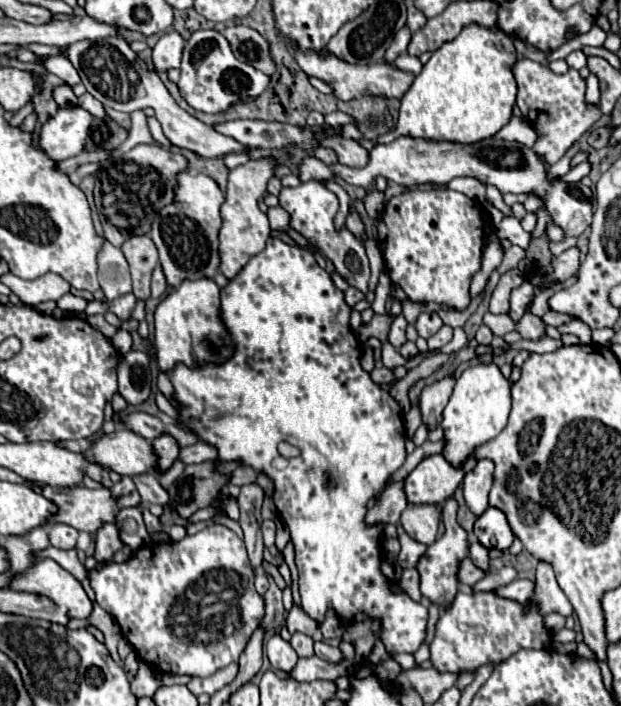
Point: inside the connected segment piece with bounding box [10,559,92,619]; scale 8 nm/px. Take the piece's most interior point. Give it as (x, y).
(47, 578)

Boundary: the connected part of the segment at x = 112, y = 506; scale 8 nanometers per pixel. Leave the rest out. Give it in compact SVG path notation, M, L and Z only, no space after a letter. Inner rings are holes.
M46 485L42 489L42 495L58 505L58 515L54 515L50 519L50 523L66 523L66 525L70 525L70 527L74 527L78 531L88 531L88 533L98 531L106 523L116 523L116 515L118 515L120 509L140 505L138 491L132 491L130 495L122 495L122 497L112 497L110 489L106 489L106 487L88 489L88 487L80 485L80 487L74 487L74 489L66 489L66 487L50 487L50 485Z

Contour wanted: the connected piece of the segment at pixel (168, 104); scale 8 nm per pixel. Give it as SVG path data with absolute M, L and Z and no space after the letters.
M108 37L108 39L84 39L68 47L68 59L76 67L76 71L82 77L82 83L86 85L86 91L92 93L98 101L104 103L104 107L112 107L118 111L132 113L136 109L152 107L156 111L156 119L160 121L164 135L168 141L176 147L190 149L198 153L200 157L218 157L226 153L238 153L248 151L246 145L240 145L238 141L218 133L214 127L202 123L200 119L192 117L184 109L176 105L176 101L166 91L164 83L160 81L158 73L148 69L146 63L130 49L130 45L122 37Z

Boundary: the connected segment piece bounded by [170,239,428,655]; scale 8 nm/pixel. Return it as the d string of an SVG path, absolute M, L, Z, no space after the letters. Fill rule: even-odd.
M268 239L266 249L252 257L250 263L222 289L222 321L226 323L228 331L234 335L236 341L236 353L234 359L230 359L230 363L222 365L222 367L200 367L200 369L188 369L178 365L172 373L170 373L170 381L176 389L176 399L182 403L180 409L180 419L182 419L182 427L186 429L194 429L194 433L202 439L208 441L210 445L218 447L218 457L222 461L236 461L240 459L242 463L254 467L256 471L262 471L266 475L270 475L274 479L276 485L276 509L280 511L280 517L286 521L288 531L292 535L292 543L294 543L294 551L296 551L296 567L300 573L300 597L302 597L302 609L318 623L322 623L326 619L328 611L334 611L336 617L340 617L342 621L352 623L354 615L364 613L368 619L376 619L380 621L380 639L388 651L388 655L398 655L398 653L416 653L418 647L424 643L426 637L426 619L428 619L428 609L422 603L412 601L406 593L396 593L392 587L392 581L382 573L380 565L384 561L384 549L382 549L382 533L384 533L384 523L374 523L368 525L366 523L366 513L368 513L368 501L374 497L380 497L392 477L392 473L396 473L406 459L406 449L404 449L404 421L400 415L400 405L392 399L392 395L388 391L384 391L380 385L372 383L370 375L360 367L360 343L356 339L356 335L350 329L350 307L344 303L344 295L342 291L338 291L330 279L330 275L318 267L314 255L306 249L300 247L290 247L280 239ZM286 441L294 447L298 447L302 451L302 455L298 459L288 459L288 465L284 471L278 471L272 463L280 457L278 453L278 443Z

